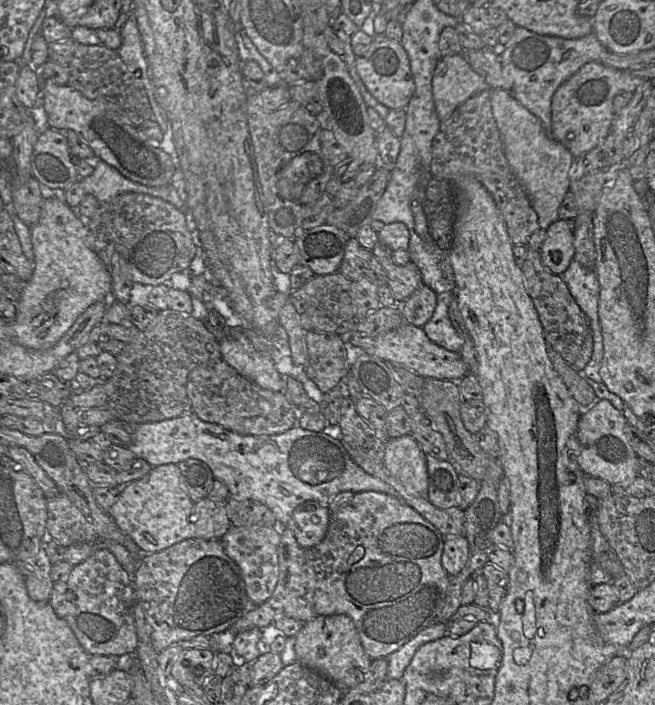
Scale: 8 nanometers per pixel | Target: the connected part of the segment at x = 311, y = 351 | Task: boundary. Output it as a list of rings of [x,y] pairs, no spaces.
[[[307,332],[306,343],[310,360],[307,376],[327,393],[350,374],[351,345],[346,337],[324,332]]]

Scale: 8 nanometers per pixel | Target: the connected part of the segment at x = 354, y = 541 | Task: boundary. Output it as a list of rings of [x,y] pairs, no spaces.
[[[376,491],[355,493],[350,502],[331,513],[327,534],[314,548],[302,547],[291,529],[281,528],[279,578],[273,595],[229,630],[238,634],[253,628],[263,630],[284,618],[305,624],[321,616],[343,614],[354,622],[366,654],[372,660],[387,659],[420,631],[437,623],[450,577],[441,564],[444,540],[433,524],[399,497]]]

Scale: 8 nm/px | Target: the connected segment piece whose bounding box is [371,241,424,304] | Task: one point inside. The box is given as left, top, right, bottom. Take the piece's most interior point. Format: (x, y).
(403, 281)

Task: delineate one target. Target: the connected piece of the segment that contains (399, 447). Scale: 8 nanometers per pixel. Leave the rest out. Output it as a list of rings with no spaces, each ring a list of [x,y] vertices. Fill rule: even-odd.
[[[413,435],[389,438],[384,456],[385,470],[400,481],[410,493],[427,496],[426,454]]]

